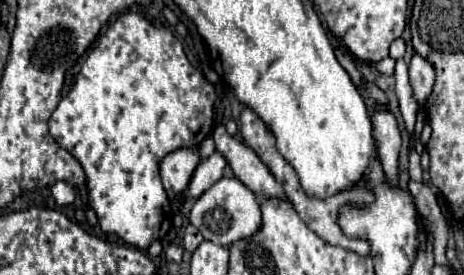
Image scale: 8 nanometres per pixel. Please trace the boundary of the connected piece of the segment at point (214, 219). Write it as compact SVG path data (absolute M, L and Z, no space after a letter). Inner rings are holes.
M222 177L196 199L188 219L194 227L198 227L198 231L204 235L204 239L228 247L230 243L244 239L246 235L252 235L254 231L258 231L258 227L262 223L262 213L260 213L258 197L240 179Z

